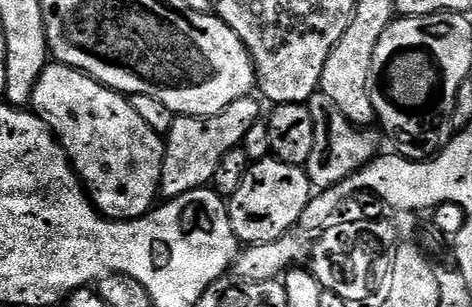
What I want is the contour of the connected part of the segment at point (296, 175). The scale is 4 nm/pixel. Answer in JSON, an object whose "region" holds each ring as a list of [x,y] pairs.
{"region":[[[271,156],[253,161],[238,192],[226,202],[232,231],[244,244],[261,246],[277,242],[291,231],[288,229],[292,225],[300,222],[306,204],[310,204],[313,197],[314,187],[305,167],[286,164]]]}

